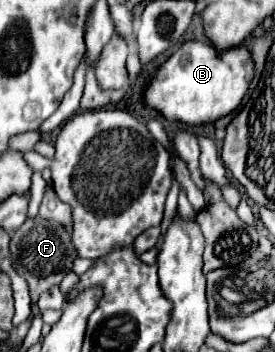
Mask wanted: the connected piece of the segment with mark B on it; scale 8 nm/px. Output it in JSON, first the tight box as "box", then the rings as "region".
{"box":[142,41,254,125],"region":[[[188,41],[154,71],[152,81],[144,87],[142,103],[168,121],[186,125],[214,123],[242,103],[252,75],[254,63],[246,47],[232,47],[220,53],[210,43]]]}

